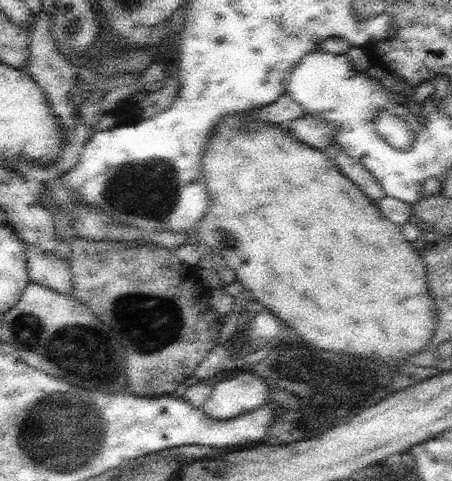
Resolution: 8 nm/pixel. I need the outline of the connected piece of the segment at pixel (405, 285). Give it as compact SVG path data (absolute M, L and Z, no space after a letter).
M249 111L227 114L213 130L209 143L205 146L201 168L206 190L211 198L211 207L206 209L197 228L201 247L214 248L220 257L224 257L227 267L236 273L236 282L248 290L254 300L274 312L275 316L284 320L290 329L306 342L334 352L348 352L357 357L368 357L390 362L391 365L407 362L413 354L426 348L436 330L436 314L434 295L428 287L428 271L421 256L420 244L408 242L403 233L403 226L394 224L386 218L377 202L373 201L358 184L349 179L325 150L312 148L303 143L286 124L272 124L255 119Z

